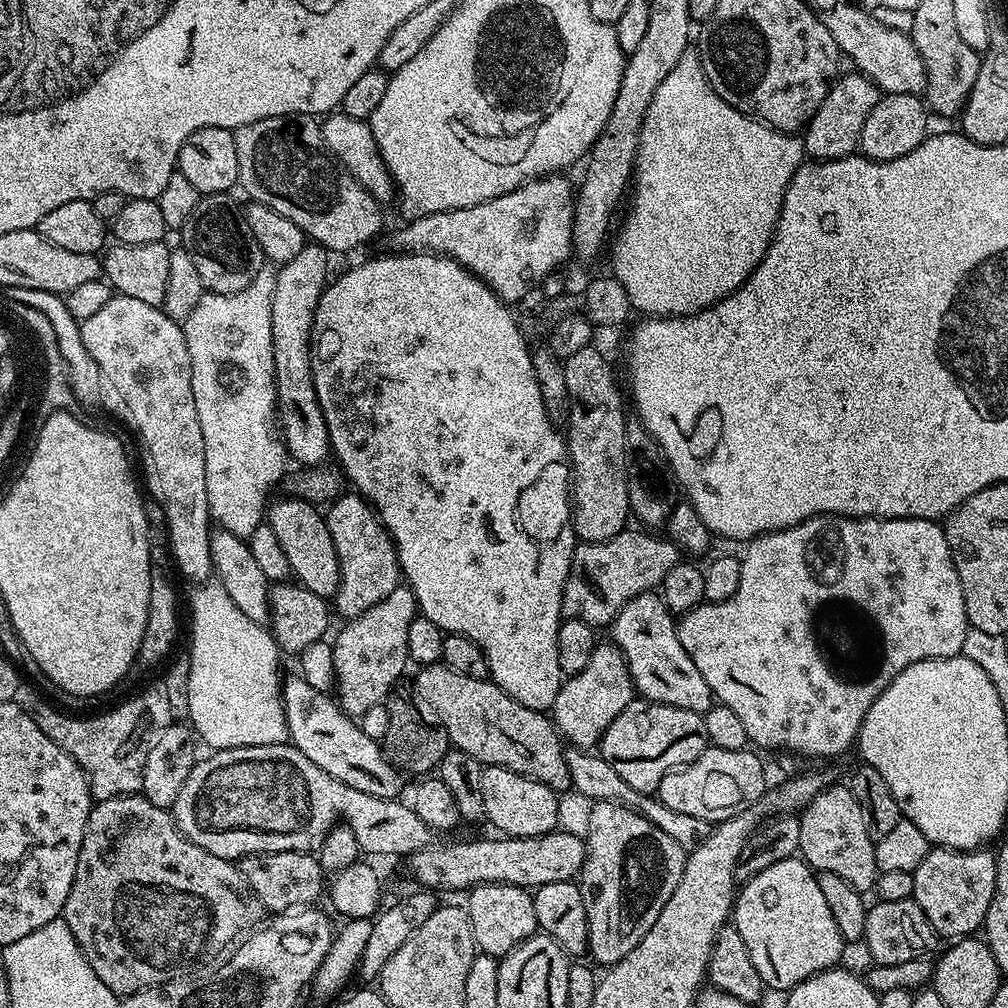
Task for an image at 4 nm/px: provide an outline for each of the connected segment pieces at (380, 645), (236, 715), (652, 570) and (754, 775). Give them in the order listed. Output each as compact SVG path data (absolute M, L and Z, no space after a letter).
M401 586L386 594L378 606L370 606L370 610L345 623L336 640L331 641L336 671L334 696L345 715L359 718L370 706L387 701L404 667L409 667L406 638L410 634L410 622L414 622L417 614L415 594L411 588Z
M208 582L192 596L192 654L190 653L191 664L189 666L189 700L190 710L188 720L190 721L197 737L209 744L209 749L219 750L222 748L241 748L242 746L270 746L271 744L282 744L288 740L288 723L284 717L284 697L282 695L282 675L280 676L280 659L282 653L271 631L263 624L250 622L238 606L226 594L226 590L218 582Z
M625 530L617 534L614 538L603 540L602 542L580 542L577 543L572 555L572 569L566 578L564 587L564 611L563 615L570 620L581 620L591 624L593 628L600 630L602 626L611 625L616 615L638 594L659 589L664 583L666 574L674 570L674 566L681 563L682 553L671 540L661 538L648 530L631 532Z
M709 746L694 762L665 774L658 789L658 799L670 810L690 814L690 818L713 822L734 818L734 814L753 808L766 791L764 764L755 754L752 750L722 750Z

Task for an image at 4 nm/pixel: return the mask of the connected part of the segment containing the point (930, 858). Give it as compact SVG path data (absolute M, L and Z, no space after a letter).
M936 846L928 851L926 858L922 858L922 866L911 874L911 899L922 906L922 914L926 914L937 937L968 938L983 929L986 910L990 910L990 898L994 898L996 857L991 851L959 852Z

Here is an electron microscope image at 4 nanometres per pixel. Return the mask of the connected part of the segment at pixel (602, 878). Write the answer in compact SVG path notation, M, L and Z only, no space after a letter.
M597 800L589 808L592 809L588 812L584 869L578 877L588 923L587 955L593 956L603 966L611 966L626 958L626 954L630 954L630 950L642 942L646 930L658 922L662 906L670 902L670 894L674 894L674 886L678 886L678 878L682 878L686 849L678 846L674 838L670 838L635 808L614 800Z

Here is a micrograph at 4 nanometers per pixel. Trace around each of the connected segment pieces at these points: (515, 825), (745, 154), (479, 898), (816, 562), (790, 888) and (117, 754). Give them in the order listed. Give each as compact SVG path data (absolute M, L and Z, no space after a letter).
M485 767L482 774L482 799L486 802L484 815L487 823L492 823L500 831L497 833L505 837L530 838L557 831L561 797L550 790L550 786L534 782L522 774L514 774L514 770Z
M699 51L684 52L678 66L674 66L674 70L670 70L666 78L662 78L662 86L654 90L652 106L648 109L648 117L644 120L640 131L640 149L636 151L634 187L630 192L632 209L629 210L628 217L625 218L624 225L616 236L616 245L612 248L611 275L615 276L618 282L622 282L622 290L626 290L633 309L637 313L644 312L640 314L648 318L694 316L703 308L709 308L711 304L717 304L719 300L729 296L738 286L742 286L742 282L755 270L758 262L762 262L772 241L772 235L776 232L786 186L790 186L790 178L794 178L794 174L805 160L804 142L799 135L777 132L767 124L761 124L759 120L753 120L752 117L742 114L722 98L718 98L718 94L710 86L702 70Z
M477 884L467 893L466 911L476 947L483 955L503 958L524 940L537 935L533 893L509 884Z
M812 516L809 520L804 520L801 524L795 524L792 528L783 528L777 532L767 532L761 536L756 536L754 539L747 541L745 548L748 549L742 552L742 559L740 561L740 565L742 566L742 582L738 582L738 590L734 590L734 594L722 602L718 602L717 604L701 602L696 608L683 613L676 625L676 633L678 634L678 642L682 642L682 650L686 650L686 654L690 654L694 666L698 666L698 671L702 673L702 678L706 678L706 686L710 686L713 697L719 703L730 706L730 710L734 710L734 714L738 714L738 719L742 721L742 726L746 726L746 734L749 741L753 745L757 744L757 746L755 745L757 749L785 748L786 751L797 752L800 756L836 756L839 752L846 751L851 744L853 747L857 743L860 727L870 710L870 706L874 706L874 702L882 694L882 690L886 690L886 686L890 686L890 682L894 682L896 675L902 670L906 670L906 666L914 666L923 660L945 660L951 656L961 655L963 642L970 629L968 615L966 614L966 602L962 594L962 582L958 578L958 570L952 561L950 546L944 537L944 529L935 520L919 520L918 518L881 520L879 516Z
M789 858L766 866L766 870L754 874L739 885L734 897L734 927L742 936L742 941L746 942L750 960L769 989L791 990L806 978L841 963L840 955L844 952L846 936L834 914L830 914L830 906L826 906L826 897L818 887L816 878L817 873L803 859Z
M156 682L149 686L145 692L140 692L137 696L129 698L125 704L120 704L117 708L112 708L109 712L100 712L97 716L94 714L69 714L61 710L52 700L45 698L39 691L28 686L22 686L18 690L15 703L21 704L23 708L38 722L38 730L50 738L50 742L58 742L74 762L88 775L88 785L92 791L93 801L99 802L118 798L119 796L135 796L143 793L142 774L146 770L146 758L150 754L150 746L162 738L162 730L166 726L174 723L171 712L169 699L166 696L166 686L162 682Z

